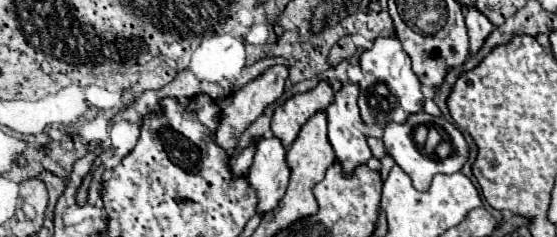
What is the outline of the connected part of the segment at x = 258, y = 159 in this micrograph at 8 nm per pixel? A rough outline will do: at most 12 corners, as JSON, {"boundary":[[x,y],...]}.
{"boundary":[[277,136],[257,144],[249,184],[257,210],[271,212],[289,182],[287,148]]}

